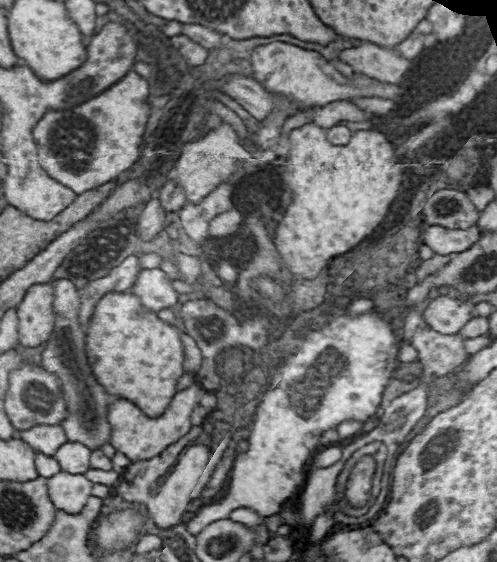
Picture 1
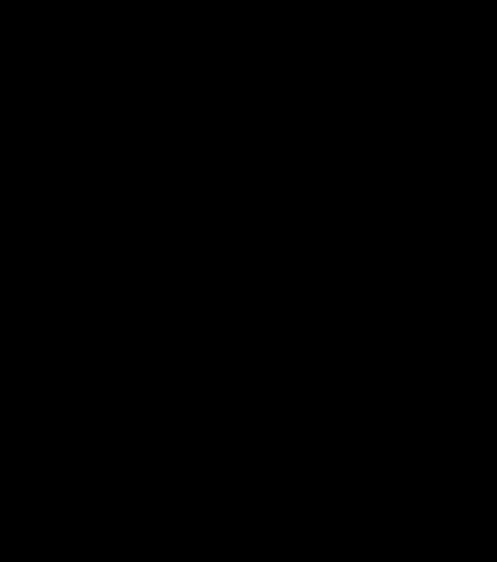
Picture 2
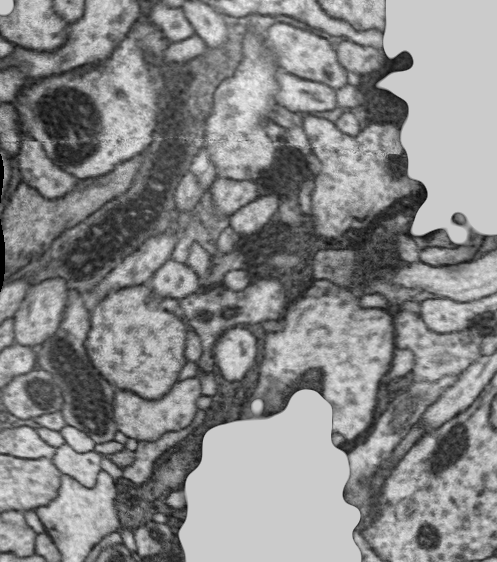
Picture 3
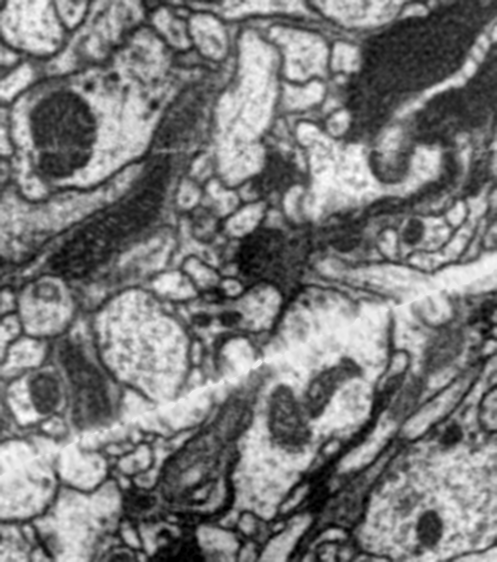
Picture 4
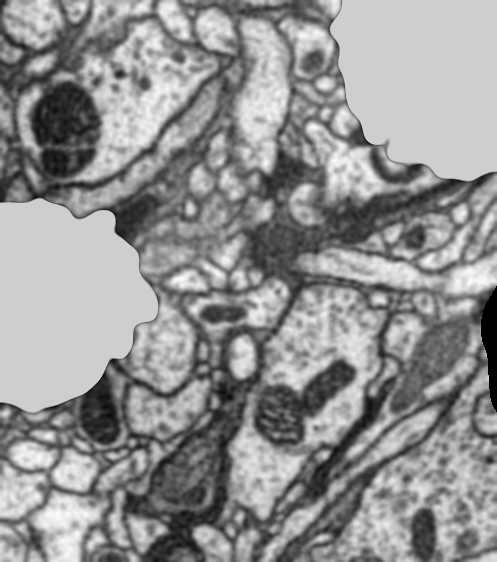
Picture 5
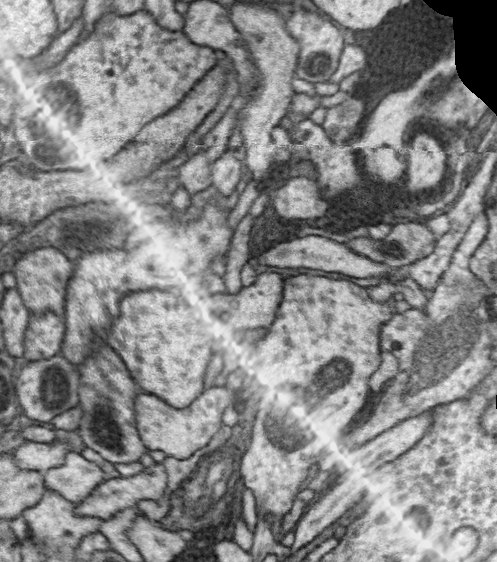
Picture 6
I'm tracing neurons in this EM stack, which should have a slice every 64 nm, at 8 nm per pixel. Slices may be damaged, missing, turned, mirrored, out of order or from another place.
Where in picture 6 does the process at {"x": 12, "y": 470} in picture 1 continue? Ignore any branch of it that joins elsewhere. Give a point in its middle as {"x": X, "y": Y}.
{"x": 40, "y": 457}

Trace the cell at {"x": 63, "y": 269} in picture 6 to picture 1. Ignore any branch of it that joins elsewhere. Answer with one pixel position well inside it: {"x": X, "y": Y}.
{"x": 36, "y": 317}

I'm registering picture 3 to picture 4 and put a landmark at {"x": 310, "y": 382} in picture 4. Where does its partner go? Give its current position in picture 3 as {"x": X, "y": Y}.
{"x": 298, "y": 379}

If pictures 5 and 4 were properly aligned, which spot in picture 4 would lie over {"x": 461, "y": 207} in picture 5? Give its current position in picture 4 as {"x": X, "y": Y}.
{"x": 454, "y": 210}

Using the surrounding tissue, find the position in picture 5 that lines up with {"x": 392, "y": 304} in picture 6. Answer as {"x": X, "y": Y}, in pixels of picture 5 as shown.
{"x": 397, "y": 304}

